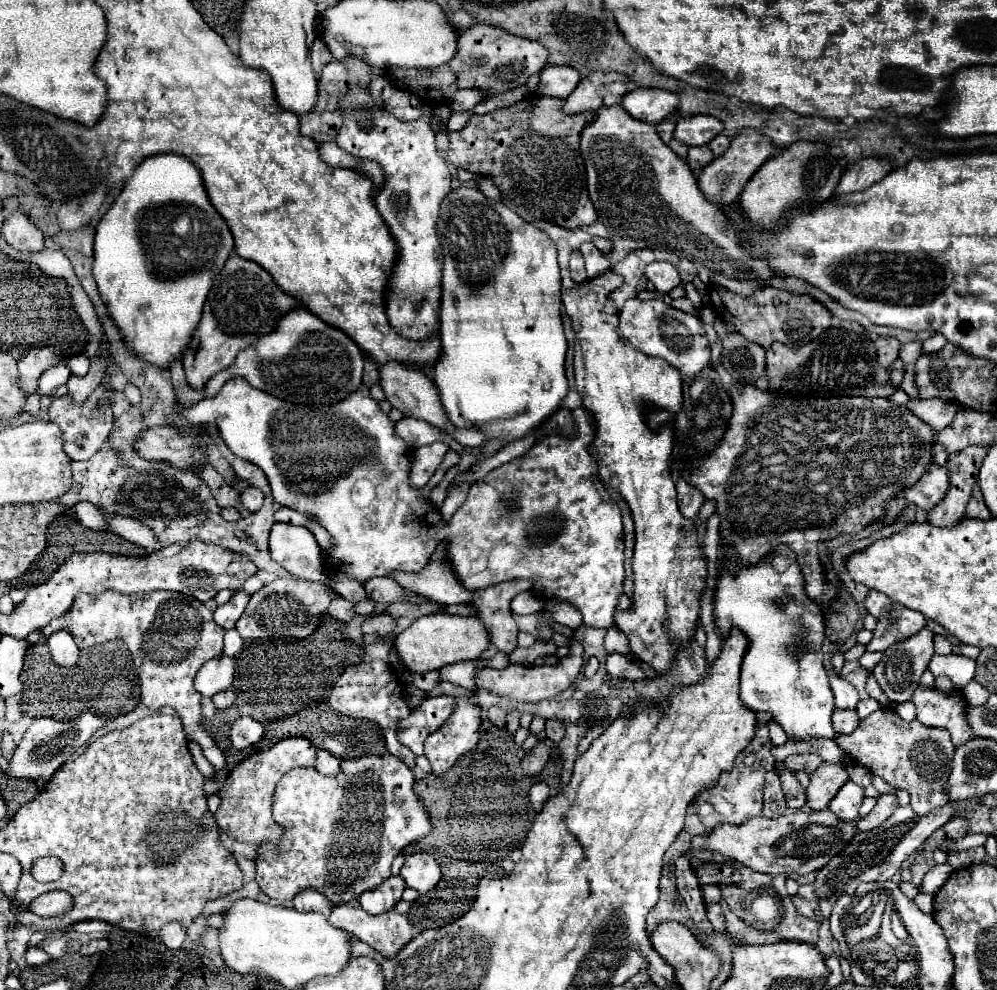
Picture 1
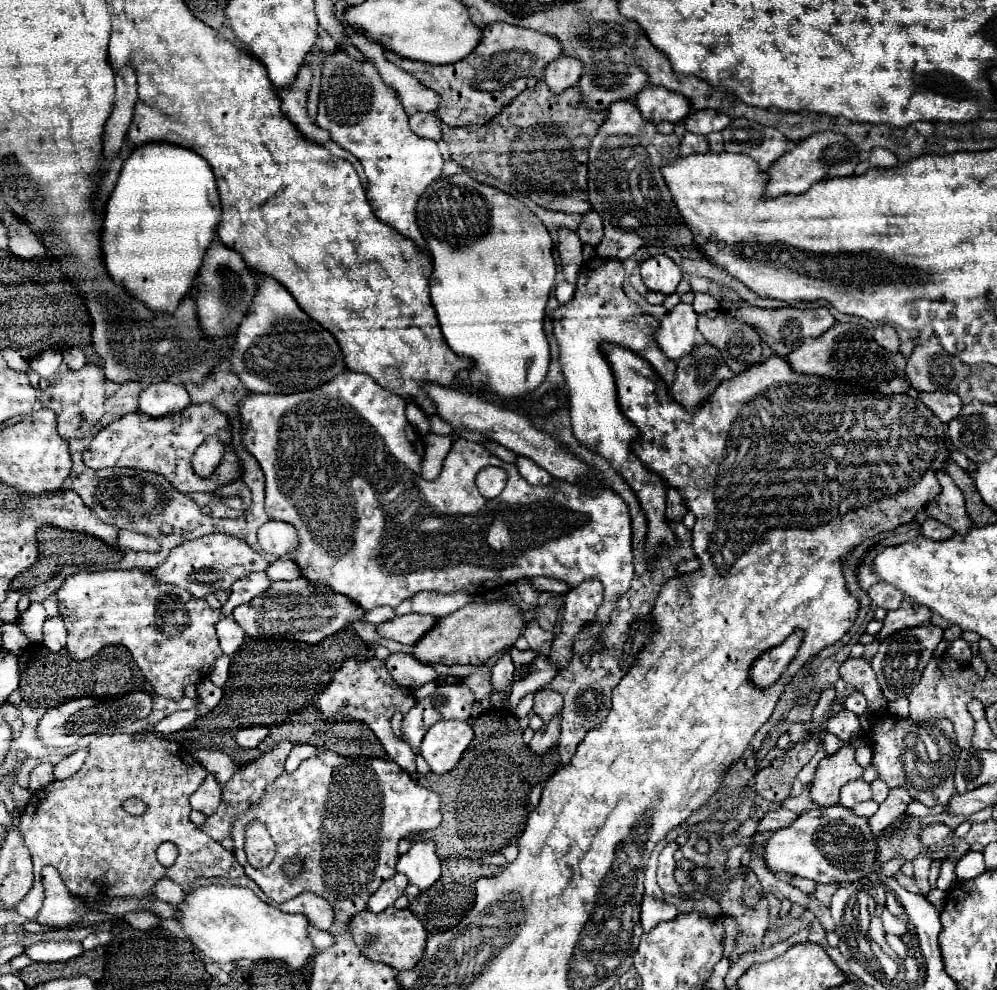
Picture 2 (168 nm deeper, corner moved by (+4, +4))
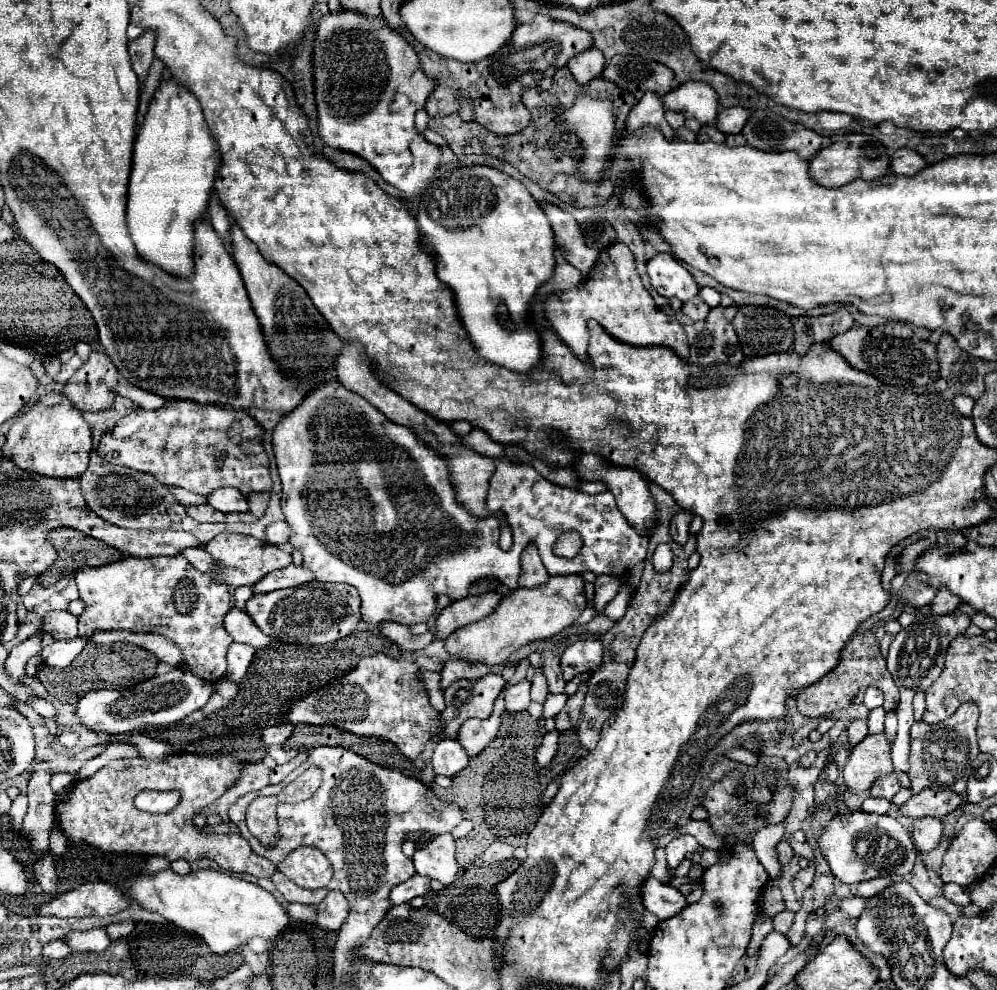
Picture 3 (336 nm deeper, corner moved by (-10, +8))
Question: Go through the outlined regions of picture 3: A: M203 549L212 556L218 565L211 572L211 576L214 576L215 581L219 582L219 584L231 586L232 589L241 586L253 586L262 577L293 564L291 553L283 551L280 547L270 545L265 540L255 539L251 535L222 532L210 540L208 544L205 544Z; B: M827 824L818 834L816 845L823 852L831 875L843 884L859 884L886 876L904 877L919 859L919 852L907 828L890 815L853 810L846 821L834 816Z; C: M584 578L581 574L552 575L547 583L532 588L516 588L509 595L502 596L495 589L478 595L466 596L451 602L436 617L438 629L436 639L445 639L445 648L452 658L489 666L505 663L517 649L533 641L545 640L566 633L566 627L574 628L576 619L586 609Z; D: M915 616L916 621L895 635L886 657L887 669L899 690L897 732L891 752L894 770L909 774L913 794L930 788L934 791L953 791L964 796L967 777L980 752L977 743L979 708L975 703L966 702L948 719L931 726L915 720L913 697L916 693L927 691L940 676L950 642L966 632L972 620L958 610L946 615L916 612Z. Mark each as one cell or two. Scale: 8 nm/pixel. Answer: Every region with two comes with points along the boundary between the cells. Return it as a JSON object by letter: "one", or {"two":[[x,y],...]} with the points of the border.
{"A":"one","B":"one","C":{"two":[[503,597],[489,614],[464,626],[460,626],[446,639]]},"D":{"two":[[915,720],[909,728],[909,773]]}}

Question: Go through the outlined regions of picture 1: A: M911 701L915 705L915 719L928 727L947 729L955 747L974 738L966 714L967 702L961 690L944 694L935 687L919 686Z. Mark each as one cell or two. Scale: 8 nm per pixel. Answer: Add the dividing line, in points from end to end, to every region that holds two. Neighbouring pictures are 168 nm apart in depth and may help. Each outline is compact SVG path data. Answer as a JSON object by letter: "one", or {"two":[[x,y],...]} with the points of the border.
{"A":"one"}

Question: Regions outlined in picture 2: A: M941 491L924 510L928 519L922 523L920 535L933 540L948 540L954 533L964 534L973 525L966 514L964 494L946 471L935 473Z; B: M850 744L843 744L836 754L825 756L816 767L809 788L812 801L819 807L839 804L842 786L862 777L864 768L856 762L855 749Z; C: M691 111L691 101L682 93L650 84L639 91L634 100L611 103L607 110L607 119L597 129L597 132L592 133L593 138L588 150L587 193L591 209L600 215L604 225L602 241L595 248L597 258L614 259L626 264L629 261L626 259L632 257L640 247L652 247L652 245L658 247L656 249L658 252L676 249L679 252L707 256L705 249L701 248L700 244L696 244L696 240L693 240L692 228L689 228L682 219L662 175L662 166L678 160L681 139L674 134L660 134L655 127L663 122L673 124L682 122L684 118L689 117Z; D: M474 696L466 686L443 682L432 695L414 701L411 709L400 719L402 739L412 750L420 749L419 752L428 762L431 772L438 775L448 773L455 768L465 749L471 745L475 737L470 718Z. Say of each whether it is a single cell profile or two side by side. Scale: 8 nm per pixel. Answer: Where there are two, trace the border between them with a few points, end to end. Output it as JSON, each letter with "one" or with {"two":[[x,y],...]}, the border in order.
{"A":{"two":[[929,516],[934,516],[955,531]]},"B":"one","C":{"two":[[633,100],[639,112],[654,125]]},"D":{"two":[[470,720],[445,719],[435,723],[423,735],[419,748]]}}

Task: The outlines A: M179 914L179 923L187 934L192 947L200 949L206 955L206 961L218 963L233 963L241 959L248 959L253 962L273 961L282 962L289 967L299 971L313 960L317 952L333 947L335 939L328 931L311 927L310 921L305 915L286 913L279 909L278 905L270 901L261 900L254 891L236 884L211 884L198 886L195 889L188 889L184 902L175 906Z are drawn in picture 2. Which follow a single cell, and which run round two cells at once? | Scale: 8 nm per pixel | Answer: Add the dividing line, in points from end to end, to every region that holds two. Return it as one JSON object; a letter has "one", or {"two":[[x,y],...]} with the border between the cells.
{"A":{"two":[[310,926],[307,928],[307,932],[317,951]]}}

